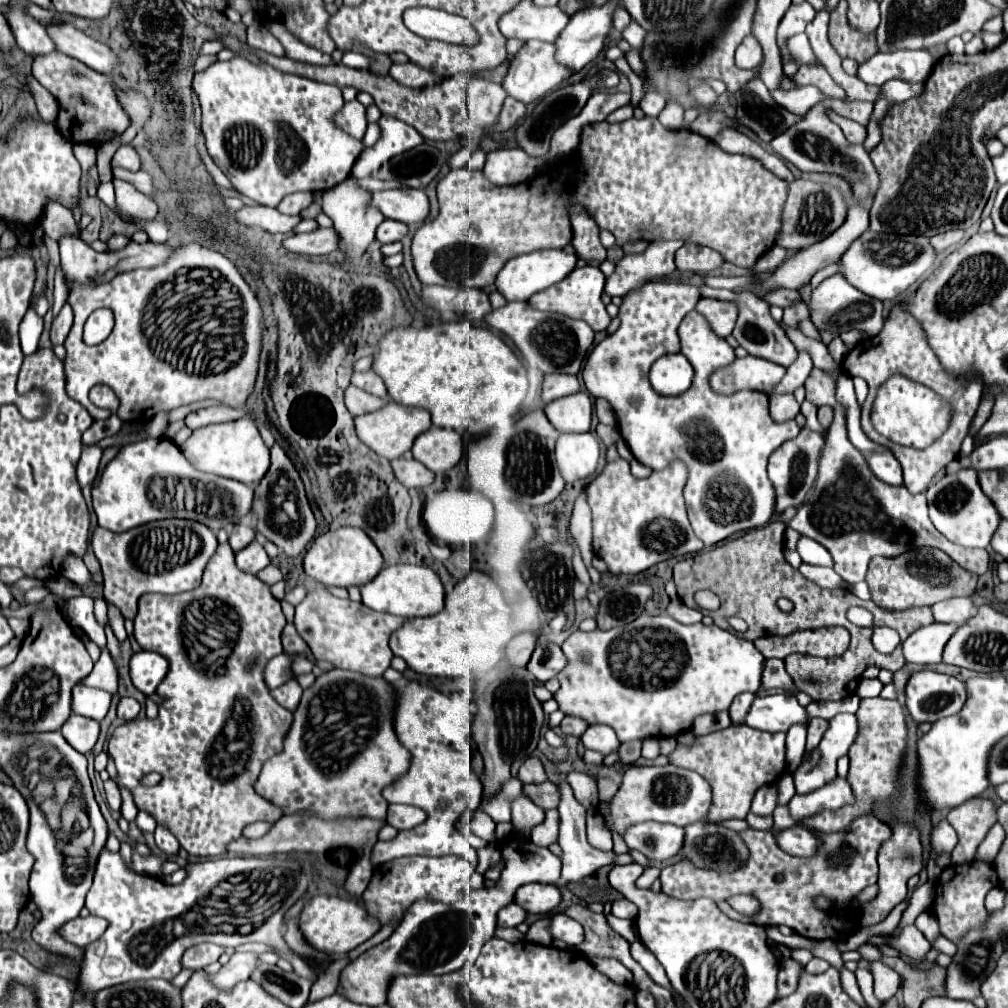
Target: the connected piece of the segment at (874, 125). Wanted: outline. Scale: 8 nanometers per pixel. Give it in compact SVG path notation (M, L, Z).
M890 79L882 85L874 111L868 121L868 149L874 149L880 143L880 135L882 135L880 125L882 125L882 119L892 109L892 105L904 103L908 99L916 99L922 93L924 93L924 83L906 83L900 79Z

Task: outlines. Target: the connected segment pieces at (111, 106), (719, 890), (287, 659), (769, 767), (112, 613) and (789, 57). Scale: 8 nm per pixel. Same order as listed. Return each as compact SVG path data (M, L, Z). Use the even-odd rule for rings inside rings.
M54 51L52 55L34 59L32 75L42 87L46 87L58 99L58 129L68 141L94 143L106 129L122 133L128 127L128 115L124 115L124 109L120 107L120 103L116 103L116 91L110 79L92 71L78 59L70 59L68 55Z
M862 815L860 819L854 819L852 827L848 831L840 833L818 833L820 839L824 839L824 847L820 849L820 855L816 859L796 859L788 853L782 853L782 849L776 845L770 831L756 831L748 829L740 833L744 841L748 843L752 857L750 861L740 867L740 871L734 871L732 875L720 875L718 871L700 871L692 867L690 863L674 863L662 869L660 883L662 893L674 899L700 899L708 897L712 899L724 915L736 921L754 923L754 925L788 925L794 933L808 937L808 939L834 939L842 941L850 935L854 929L854 923L844 917L844 909L848 903L858 895L864 887L874 885L878 881L878 847L884 839L890 835L890 827L882 823L874 815ZM778 875L782 875L782 881L778 881ZM732 895L752 895L760 901L760 911L754 915L740 915L728 905L728 899ZM826 895L834 903L834 917L836 917L836 933L834 933L834 919L832 911L822 913L814 907L814 897Z
M282 653L282 655L276 655L274 659L270 659L270 663L264 671L264 681L268 683L270 689L280 687L280 685L284 685L286 681L290 681L294 677L294 673L292 673L294 657L308 657L308 655L304 655L304 653L300 653L300 655Z
M754 693L736 695L728 713L734 725L722 731L714 731L710 735L698 737L690 745L678 745L668 761L682 769L692 769L700 773L712 787L712 805L706 815L708 823L720 823L728 819L744 819L750 811L752 797L756 789L768 783L776 783L780 775L786 771L786 733L764 733L758 729L750 729L742 723L754 701Z
M108 603L108 617L110 617L110 623L112 623L112 631L114 635L118 637L118 641L124 641L128 635L126 635L126 629L124 629L124 617L116 611L116 607L112 607Z
M802 3L802 5L790 5L790 9L786 11L786 15L782 17L780 21L780 27L778 27L778 49L780 49L780 55L782 55L782 63L788 63L788 61L796 61L794 55L788 51L786 43L790 37L798 35L798 33L804 33L806 25L816 17L816 9L810 5L810 3Z

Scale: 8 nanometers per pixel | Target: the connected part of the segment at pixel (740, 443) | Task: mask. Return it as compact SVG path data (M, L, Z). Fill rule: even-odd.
M650 281L650 283L642 285L640 289L630 291L628 295L624 295L624 301L622 301L620 313L618 313L618 317L620 317L620 321L622 321L620 327L618 327L618 331L616 331L614 335L608 335L604 341L600 341L600 343L592 349L592 353L588 355L588 361L586 361L586 367L584 367L582 377L584 377L584 385L586 385L588 393L592 393L594 397L600 395L600 397L604 397L604 399L610 401L612 409L614 409L616 415L618 415L618 427L620 427L620 431L622 431L622 437L626 439L632 455L634 455L640 463L648 465L648 459L676 459L676 457L678 457L678 459L684 459L684 463L688 465L688 483L686 483L686 487L684 487L684 499L686 499L688 519L690 519L690 523L692 523L694 533L704 541L704 545L706 545L706 547L712 547L712 545L716 545L718 541L724 541L726 537L730 537L730 535L738 533L738 531L748 531L748 529L754 529L754 527L760 527L760 525L768 523L768 519L770 519L772 513L774 513L774 511L772 511L772 507L774 507L774 491L772 491L772 483L770 483L770 479L768 479L768 475L766 475L768 457L770 457L784 441L794 439L794 437L800 433L800 427L796 425L796 421L786 421L786 423L776 423L776 421L772 421L770 415L768 415L768 395L766 395L766 393L738 391L738 393L732 393L732 395L720 395L720 393L712 391L712 387L710 387L710 375L712 375L716 369L734 363L736 355L734 355L734 349L726 343L726 339L720 339L720 337L708 327L708 323L704 323L706 319L704 319L700 313L692 311L694 305L698 303L698 299L700 299L700 295L698 295L698 291L696 291L696 285L690 285L690 283L666 283L666 281ZM680 344L681 353L684 353L684 355L688 357L688 361L690 361L692 367L694 367L694 383L692 383L692 387L690 387L688 391L684 391L684 395L662 397L662 395L658 395L656 391L652 391L652 385L648 383L648 371L650 371L656 359L660 359L660 357L664 357L664 355L670 355L670 353L678 353L678 351L680 351Z

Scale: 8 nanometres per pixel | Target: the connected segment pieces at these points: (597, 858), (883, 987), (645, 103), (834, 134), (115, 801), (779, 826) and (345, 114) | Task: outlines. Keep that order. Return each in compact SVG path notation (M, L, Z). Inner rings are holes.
M566 781L560 783L560 791L562 791L562 801L560 801L560 807L558 807L558 813L560 813L560 837L558 837L558 845L562 849L562 855L560 855L560 861L562 861L562 875L558 879L558 887L564 889L568 883L576 883L576 881L582 881L584 877L592 875L594 871L598 871L600 867L606 867L606 865L612 865L614 863L614 853L612 851L600 851L596 847L592 847L588 841L586 841L586 823L584 823L584 815L586 815L586 809L574 799L572 795L572 789Z
M870 961L870 973L874 975L874 995L876 995L876 999L880 999L880 1001L890 999L898 991L900 975L894 969L890 969L886 963Z
M650 89L650 91L644 95L644 99L640 101L640 109L642 109L648 117L658 117L660 111L664 109L664 105L666 105L666 97L660 95L658 91L652 91L652 89Z
M828 101L816 103L802 121L794 123L792 127L788 127L784 133L780 133L778 137L774 137L770 141L772 149L776 155L780 155L782 159L790 161L792 165L796 165L800 171L826 171L826 173L836 173L842 175L854 189L854 197L858 201L870 201L878 189L878 175L876 169L868 157L868 153L864 151L862 145L850 145L842 133L842 129L830 121L830 117L826 115L828 109Z
M108 779L108 781L104 781L104 789L106 789L106 799L108 799L110 809L118 811L118 805L122 803L122 797L120 797L120 789L118 789L118 785L116 785L112 779Z
M778 805L773 812L773 819L772 833L774 835L783 829L792 827L796 823L789 813L788 805Z
M348 101L342 111L336 115L336 123L348 131L350 135L354 135L356 139L362 139L364 133L366 133L366 127L368 127L368 121L366 121L366 107L360 103L360 101Z

